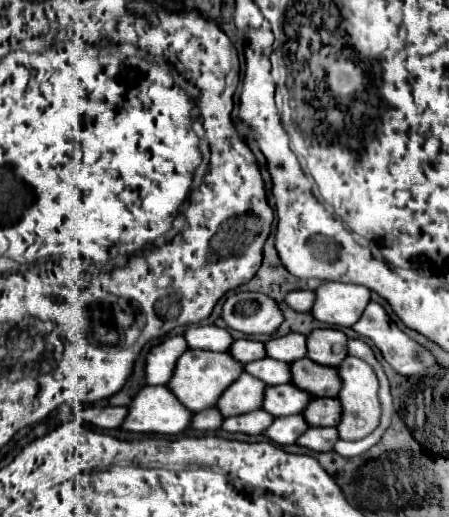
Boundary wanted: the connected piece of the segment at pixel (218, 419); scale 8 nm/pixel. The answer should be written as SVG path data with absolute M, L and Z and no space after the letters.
M208 408L208 410L200 410L194 414L190 428L192 430L200 430L200 432L210 432L210 430L218 430L222 424L222 416L216 408Z

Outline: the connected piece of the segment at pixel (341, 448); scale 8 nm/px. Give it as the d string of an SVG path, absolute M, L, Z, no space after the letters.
M338 440L336 446L334 446L334 452L342 454L344 458L352 458L352 456L360 456L368 450L368 442L346 442L346 440Z

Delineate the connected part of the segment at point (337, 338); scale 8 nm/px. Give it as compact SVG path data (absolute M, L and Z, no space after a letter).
M336 328L314 330L306 338L306 346L308 346L306 356L316 364L336 368L346 358L346 342L348 342L346 334L342 334Z

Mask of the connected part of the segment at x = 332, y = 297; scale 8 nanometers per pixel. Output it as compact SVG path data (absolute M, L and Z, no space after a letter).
M324 282L314 294L316 302L310 314L330 326L354 326L370 302L370 290L358 284Z

